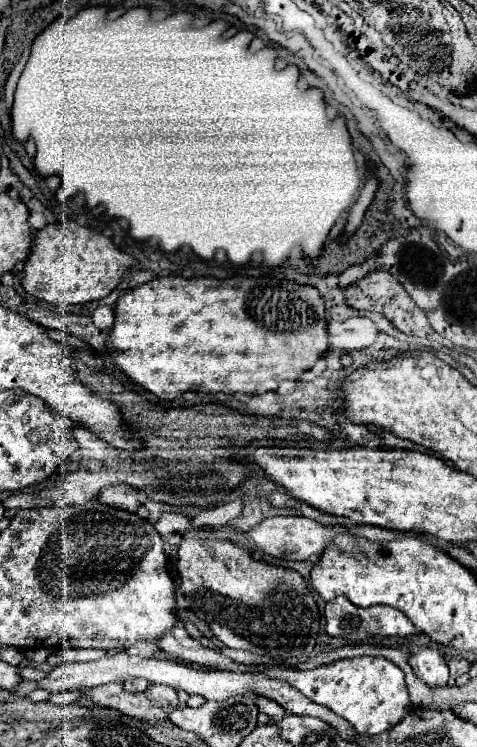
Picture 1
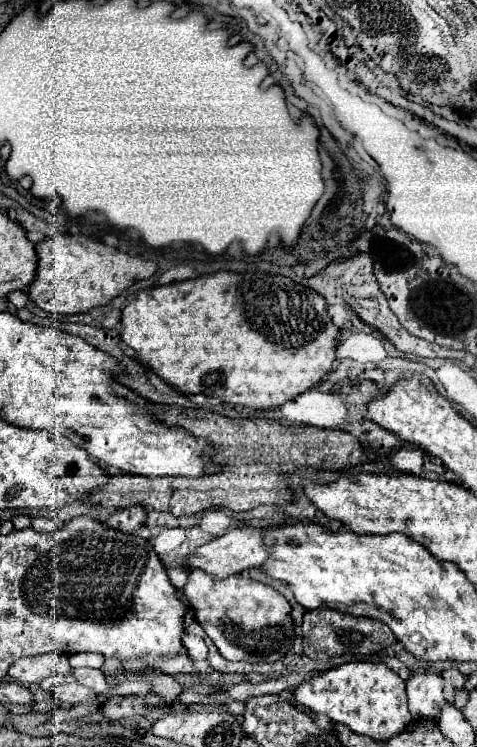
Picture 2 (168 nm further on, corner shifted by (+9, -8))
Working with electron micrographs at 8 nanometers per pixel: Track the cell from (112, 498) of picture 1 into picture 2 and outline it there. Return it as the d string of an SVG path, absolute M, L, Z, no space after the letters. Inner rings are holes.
M129 506L129 508L123 508L121 512L111 514L105 520L105 524L119 532L137 534L137 530L145 524L145 520L147 520L147 510L143 506Z

